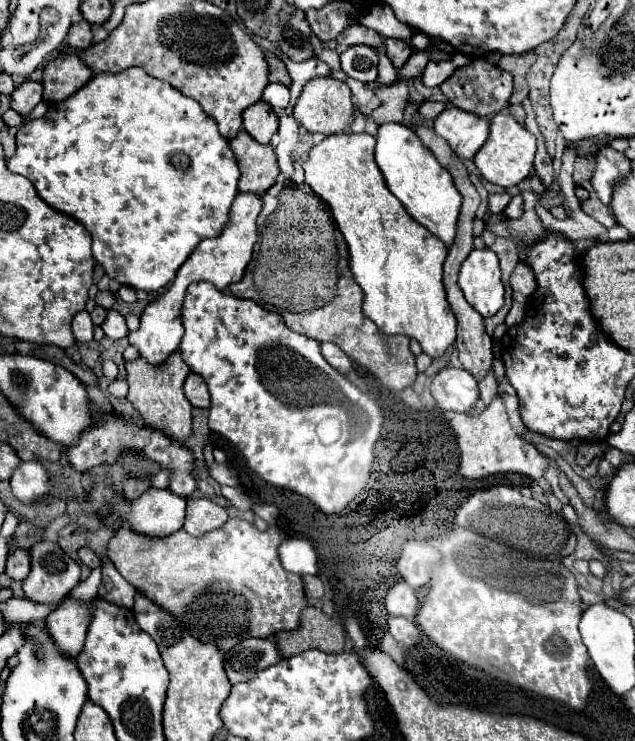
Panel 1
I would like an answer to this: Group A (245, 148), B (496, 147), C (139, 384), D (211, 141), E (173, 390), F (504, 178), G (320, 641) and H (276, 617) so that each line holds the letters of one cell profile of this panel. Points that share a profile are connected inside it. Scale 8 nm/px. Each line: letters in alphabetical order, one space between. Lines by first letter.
A
B F
C E
D
G
H

